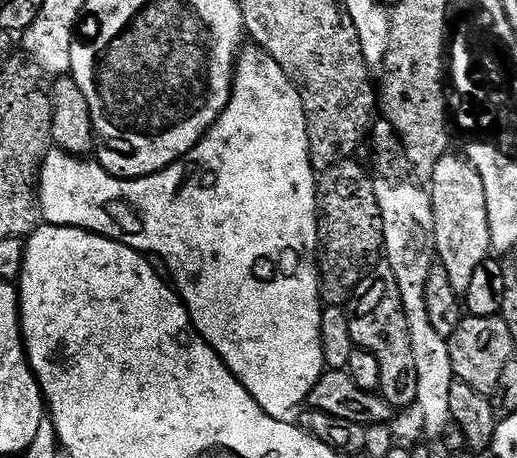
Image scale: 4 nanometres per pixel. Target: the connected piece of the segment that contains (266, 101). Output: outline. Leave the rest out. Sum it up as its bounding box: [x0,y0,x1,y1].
[39,51,326,419]

